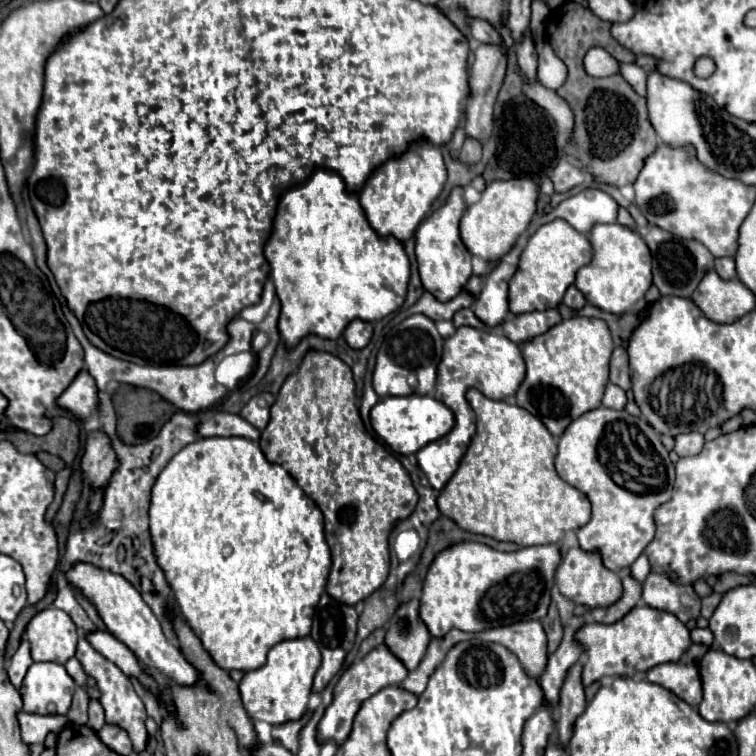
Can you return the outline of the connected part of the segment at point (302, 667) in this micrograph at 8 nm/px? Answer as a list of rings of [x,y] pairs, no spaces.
[[[310,637],[280,641],[268,653],[264,667],[248,671],[240,681],[242,705],[250,717],[266,721],[270,725],[284,725],[288,721],[298,721],[308,709],[308,699],[312,693],[312,681],[316,669],[320,667],[320,649]]]

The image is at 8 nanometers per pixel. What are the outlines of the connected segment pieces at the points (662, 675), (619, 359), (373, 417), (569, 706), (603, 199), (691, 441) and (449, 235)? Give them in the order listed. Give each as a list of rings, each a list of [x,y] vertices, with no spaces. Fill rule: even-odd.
[[[662,663],[648,671],[648,681],[670,689],[688,705],[698,707],[702,701],[702,679],[696,663]]]
[[[616,347],[610,359],[610,381],[622,389],[630,389],[628,375],[628,353],[624,347]]]
[[[406,395],[406,397],[384,397],[380,399],[372,411],[370,411],[370,421],[374,431],[384,439],[386,445],[394,453],[400,455],[412,455],[424,445],[444,437],[452,427],[454,427],[454,413],[438,399],[430,395]]]
[[[576,663],[568,671],[568,677],[566,677],[562,691],[560,691],[560,721],[556,725],[560,747],[568,745],[568,741],[572,737],[574,721],[584,713],[584,707],[586,707],[584,685],[582,685],[580,673],[582,673],[582,665]]]
[[[584,189],[574,197],[564,199],[548,213],[548,221],[564,219],[576,231],[588,233],[594,223],[614,223],[618,203],[600,189]]]
[[[688,433],[688,435],[678,435],[676,437],[676,447],[674,451],[680,457],[690,457],[690,455],[698,455],[704,447],[704,435],[700,433]]]
[[[454,187],[446,203],[440,209],[436,209],[428,219],[424,219],[416,229],[416,259],[422,285],[440,301],[456,297],[472,277],[472,255],[462,243],[458,229],[464,211],[466,211],[464,187]]]

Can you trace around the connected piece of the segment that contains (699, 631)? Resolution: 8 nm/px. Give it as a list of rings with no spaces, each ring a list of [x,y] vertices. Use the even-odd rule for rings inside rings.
[[[695,627],[690,631],[690,636],[693,642],[706,645],[707,647],[710,647],[714,640],[709,628]]]

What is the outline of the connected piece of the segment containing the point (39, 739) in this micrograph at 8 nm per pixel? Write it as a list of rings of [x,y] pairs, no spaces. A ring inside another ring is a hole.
[[[18,713],[18,723],[20,723],[20,731],[22,731],[22,741],[24,743],[44,743],[46,735],[50,731],[58,733],[68,719],[60,717],[60,715],[36,715],[36,713]]]

